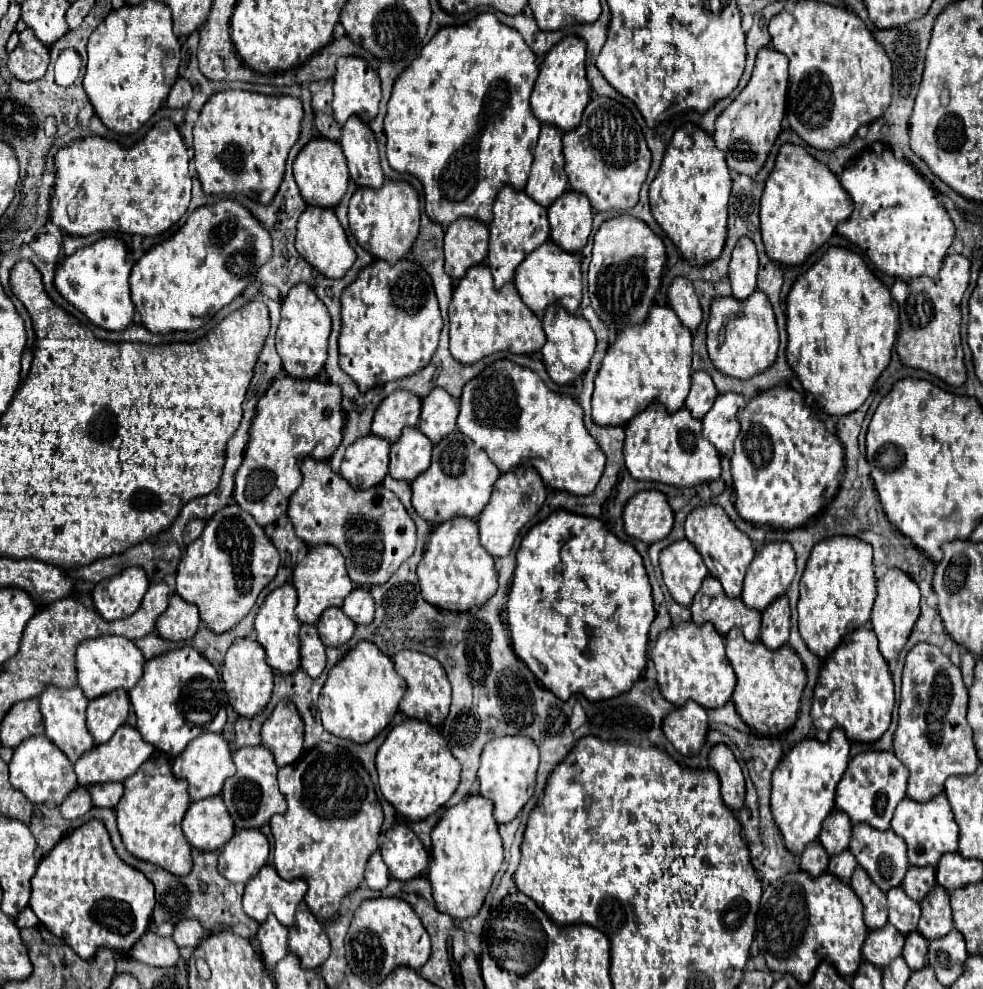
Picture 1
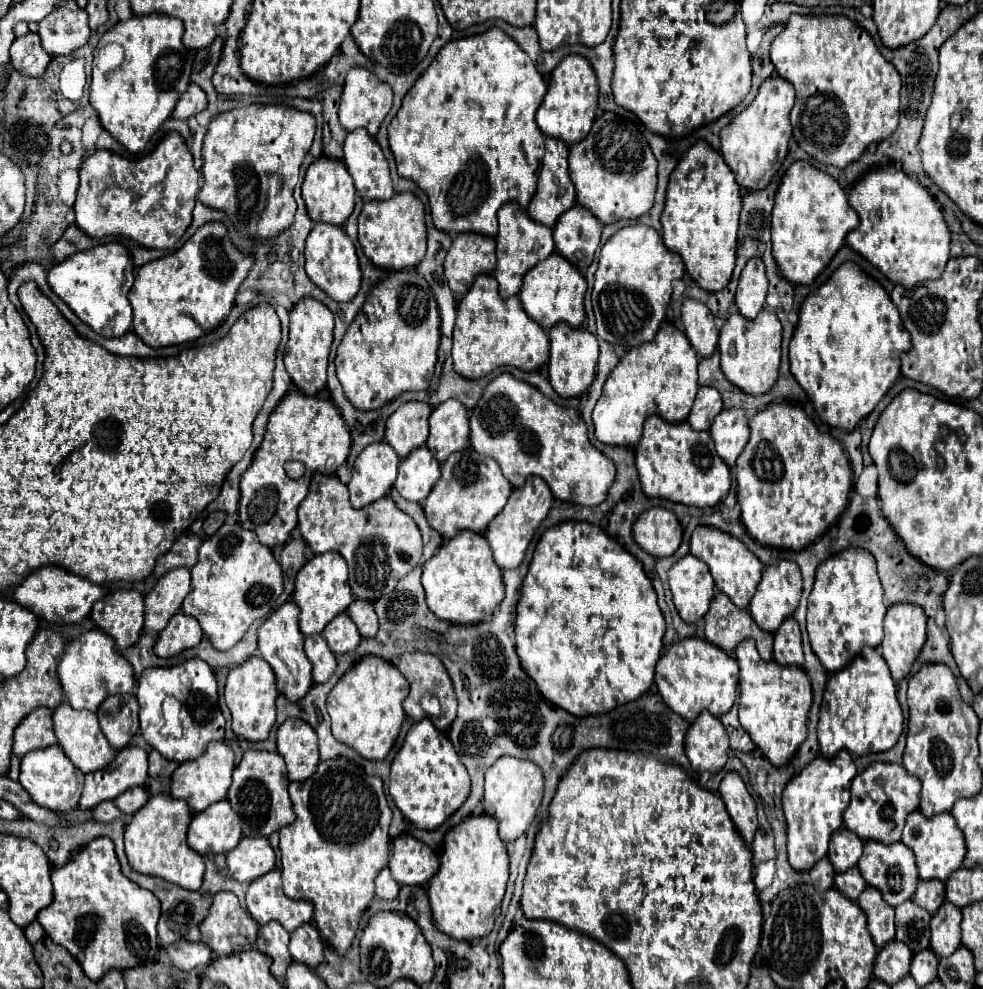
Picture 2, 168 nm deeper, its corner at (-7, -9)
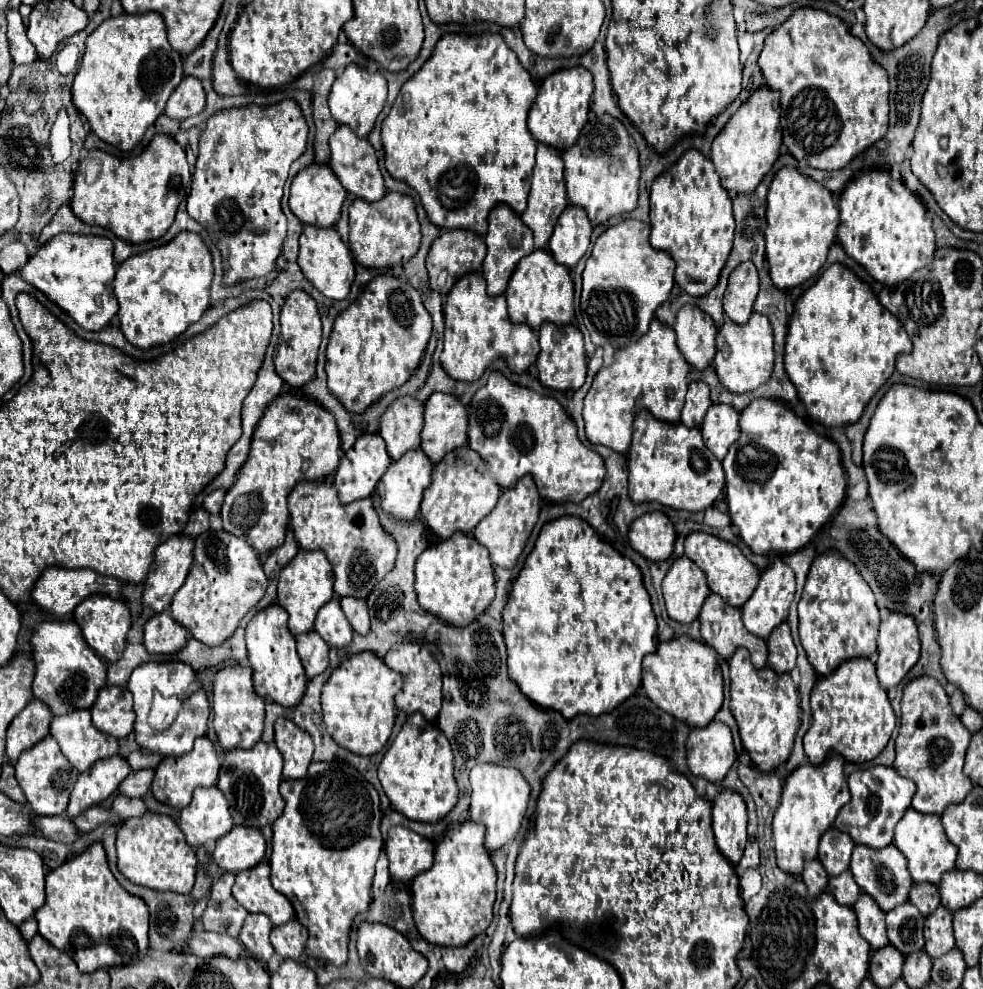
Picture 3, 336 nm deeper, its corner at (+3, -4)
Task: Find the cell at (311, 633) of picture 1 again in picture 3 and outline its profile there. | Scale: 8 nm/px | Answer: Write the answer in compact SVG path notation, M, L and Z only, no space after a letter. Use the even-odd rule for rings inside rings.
M307 631L295 637L297 639L297 653L303 661L305 673L309 679L323 673L329 665L329 645L315 633Z

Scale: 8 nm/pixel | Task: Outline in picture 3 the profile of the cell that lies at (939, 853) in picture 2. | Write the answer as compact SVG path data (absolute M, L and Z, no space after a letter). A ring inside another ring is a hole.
M907 809L895 827L895 847L907 857L909 873L911 873L915 883L927 881L927 883L937 885L939 879L943 877L943 873L955 869L957 851L947 841L939 815L923 815L915 809Z

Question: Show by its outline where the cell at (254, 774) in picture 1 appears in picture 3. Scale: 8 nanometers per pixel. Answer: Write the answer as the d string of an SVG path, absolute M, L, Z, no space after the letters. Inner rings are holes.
M259 741L253 749L235 749L229 751L223 759L217 787L223 791L229 811L233 815L235 825L245 825L245 827L255 827L261 829L269 823L273 823L285 807L285 801L279 795L279 783L281 783L281 767L283 767L283 757L275 743L263 743Z

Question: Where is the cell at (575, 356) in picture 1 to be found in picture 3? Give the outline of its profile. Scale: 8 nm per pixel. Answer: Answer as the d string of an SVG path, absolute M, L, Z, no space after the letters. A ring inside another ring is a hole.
M543 323L539 331L539 343L541 343L541 353L537 357L537 371L541 385L557 391L579 389L585 383L585 373L587 373L587 357L583 349L581 331L573 325L559 327L555 323Z

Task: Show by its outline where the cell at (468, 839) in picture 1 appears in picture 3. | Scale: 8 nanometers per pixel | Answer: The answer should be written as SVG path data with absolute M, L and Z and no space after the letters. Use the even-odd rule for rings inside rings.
M465 821L453 827L437 845L433 867L411 881L413 919L427 943L461 947L489 927L493 919L497 873L483 847L483 837L485 827L479 823Z

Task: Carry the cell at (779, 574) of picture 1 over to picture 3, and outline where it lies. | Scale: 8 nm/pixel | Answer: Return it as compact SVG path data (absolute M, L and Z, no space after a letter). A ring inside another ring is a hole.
M781 559L773 561L763 573L761 573L761 579L759 579L759 585L755 589L755 593L751 595L751 599L741 607L741 611L745 611L745 627L749 633L761 637L761 639L767 639L771 635L771 631L787 621L787 615L789 615L789 605L793 601L793 595L795 595L795 573L791 567L787 567Z

